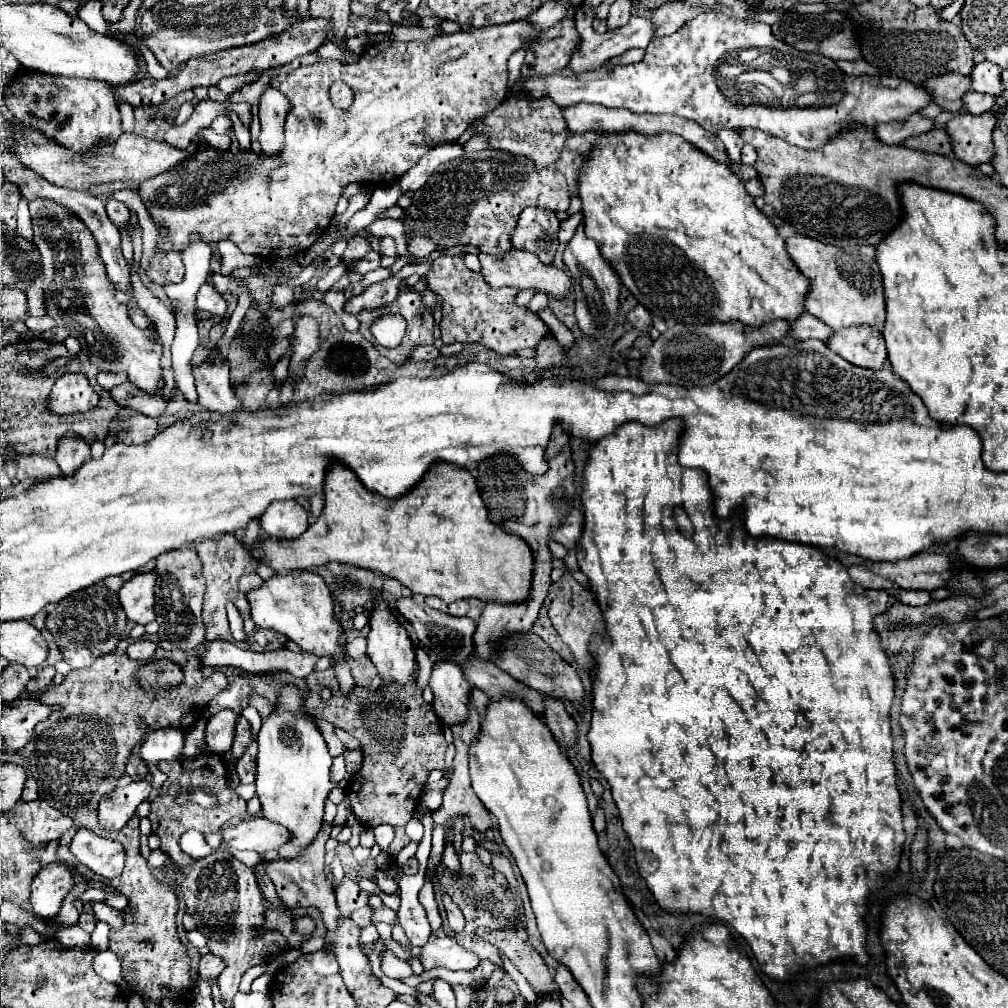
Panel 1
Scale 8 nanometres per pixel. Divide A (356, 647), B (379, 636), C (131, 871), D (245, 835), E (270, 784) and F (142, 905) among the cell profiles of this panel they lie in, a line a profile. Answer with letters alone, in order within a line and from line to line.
A
B
C F
D
E

